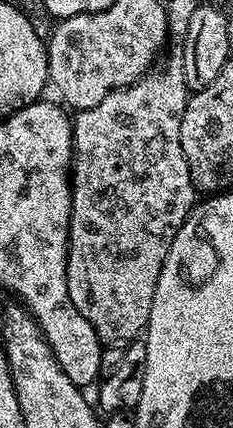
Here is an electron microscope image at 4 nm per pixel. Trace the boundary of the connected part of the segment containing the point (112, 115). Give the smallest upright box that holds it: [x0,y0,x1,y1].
[66,45,198,344]

